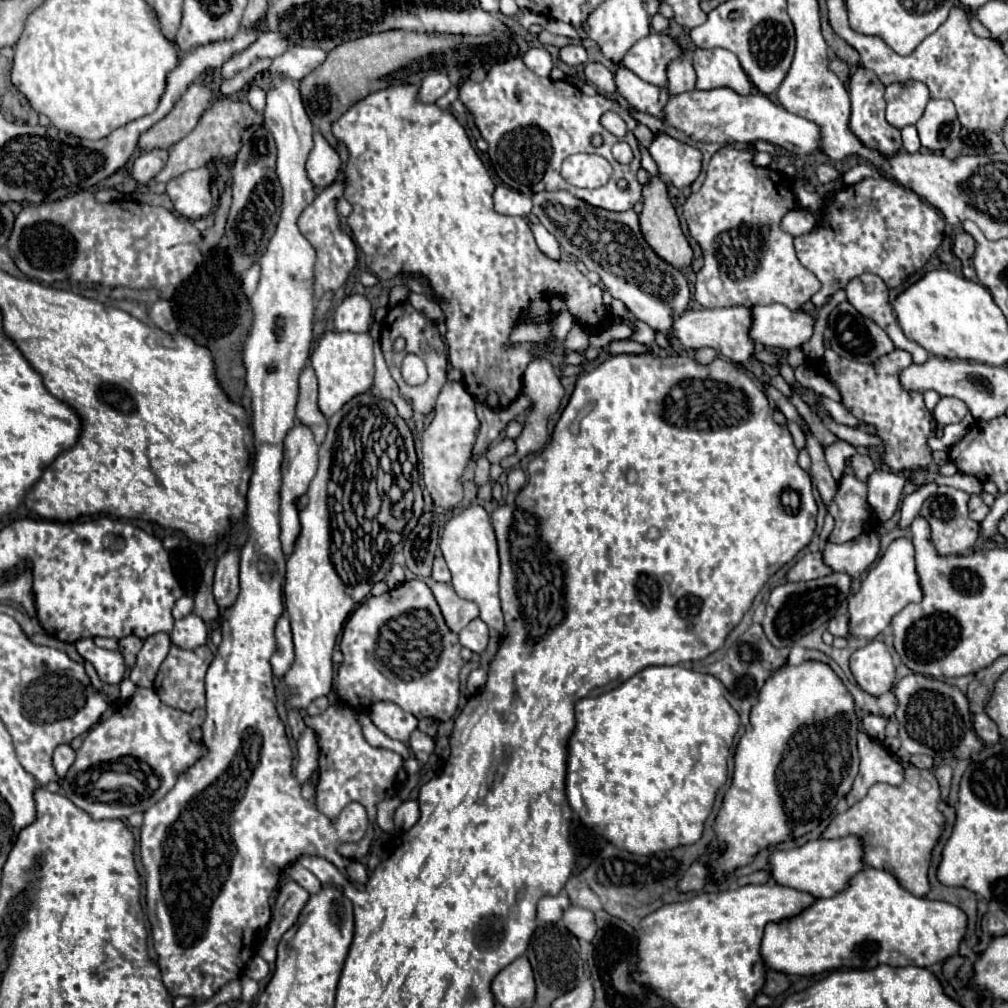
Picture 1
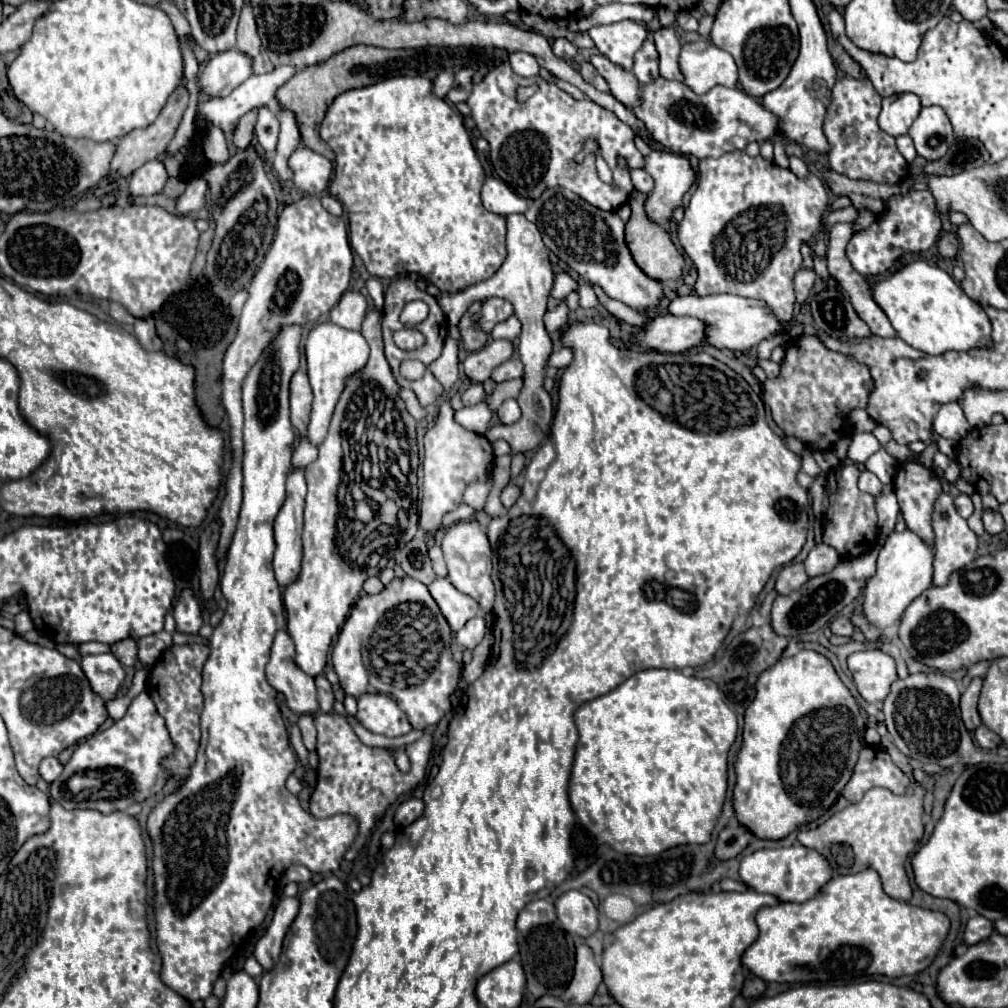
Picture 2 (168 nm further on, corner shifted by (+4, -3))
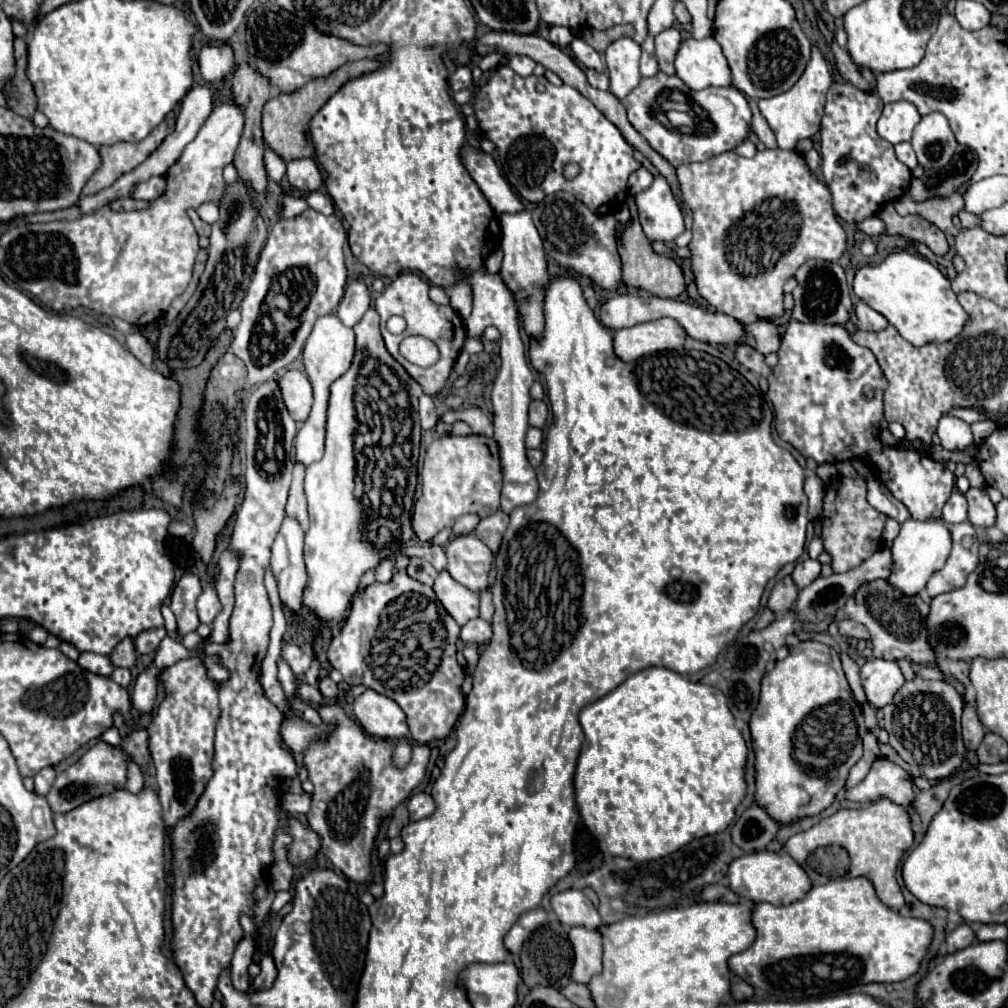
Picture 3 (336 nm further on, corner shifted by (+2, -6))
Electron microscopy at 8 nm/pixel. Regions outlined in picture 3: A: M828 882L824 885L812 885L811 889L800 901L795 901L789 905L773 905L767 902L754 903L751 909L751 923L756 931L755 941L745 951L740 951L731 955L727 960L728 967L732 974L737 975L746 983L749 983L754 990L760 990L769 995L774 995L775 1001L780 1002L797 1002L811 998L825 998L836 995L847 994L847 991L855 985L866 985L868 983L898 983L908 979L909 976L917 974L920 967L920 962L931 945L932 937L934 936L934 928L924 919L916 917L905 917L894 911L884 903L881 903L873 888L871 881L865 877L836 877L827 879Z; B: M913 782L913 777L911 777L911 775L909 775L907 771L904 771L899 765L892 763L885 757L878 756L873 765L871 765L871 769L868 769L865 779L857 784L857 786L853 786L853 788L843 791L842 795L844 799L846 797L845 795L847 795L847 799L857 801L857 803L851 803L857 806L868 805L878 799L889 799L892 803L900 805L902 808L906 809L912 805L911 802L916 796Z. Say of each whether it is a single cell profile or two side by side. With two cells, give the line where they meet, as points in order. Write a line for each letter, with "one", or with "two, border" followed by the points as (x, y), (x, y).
A: one
B: one

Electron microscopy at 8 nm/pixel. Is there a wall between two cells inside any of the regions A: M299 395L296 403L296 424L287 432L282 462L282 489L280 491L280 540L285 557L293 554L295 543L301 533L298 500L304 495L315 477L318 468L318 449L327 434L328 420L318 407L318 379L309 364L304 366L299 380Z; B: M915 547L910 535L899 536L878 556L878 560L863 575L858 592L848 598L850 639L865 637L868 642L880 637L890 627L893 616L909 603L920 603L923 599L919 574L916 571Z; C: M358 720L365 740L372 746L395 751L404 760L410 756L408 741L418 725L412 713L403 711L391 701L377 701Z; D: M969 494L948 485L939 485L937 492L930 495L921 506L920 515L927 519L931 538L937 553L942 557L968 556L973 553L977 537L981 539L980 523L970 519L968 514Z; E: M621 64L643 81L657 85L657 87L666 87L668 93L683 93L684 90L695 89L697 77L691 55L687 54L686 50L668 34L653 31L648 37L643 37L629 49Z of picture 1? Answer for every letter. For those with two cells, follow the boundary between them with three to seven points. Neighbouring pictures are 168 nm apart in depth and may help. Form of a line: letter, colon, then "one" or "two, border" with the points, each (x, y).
A: two, border (297, 421), (304, 424), (311, 431), (314, 442), (319, 446)
B: one
C: two, border (367, 713), (370, 720), (381, 731), (407, 744)
D: one
E: two, border (686, 53), (674, 57), (666, 65), (666, 86)

